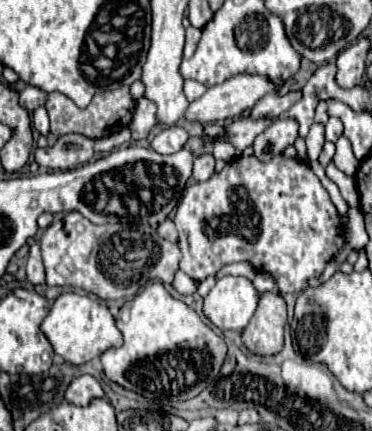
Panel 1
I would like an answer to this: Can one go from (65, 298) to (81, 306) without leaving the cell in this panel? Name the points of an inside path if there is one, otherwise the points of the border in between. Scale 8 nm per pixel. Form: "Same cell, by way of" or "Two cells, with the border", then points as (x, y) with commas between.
Same cell, by way of (70, 308)

